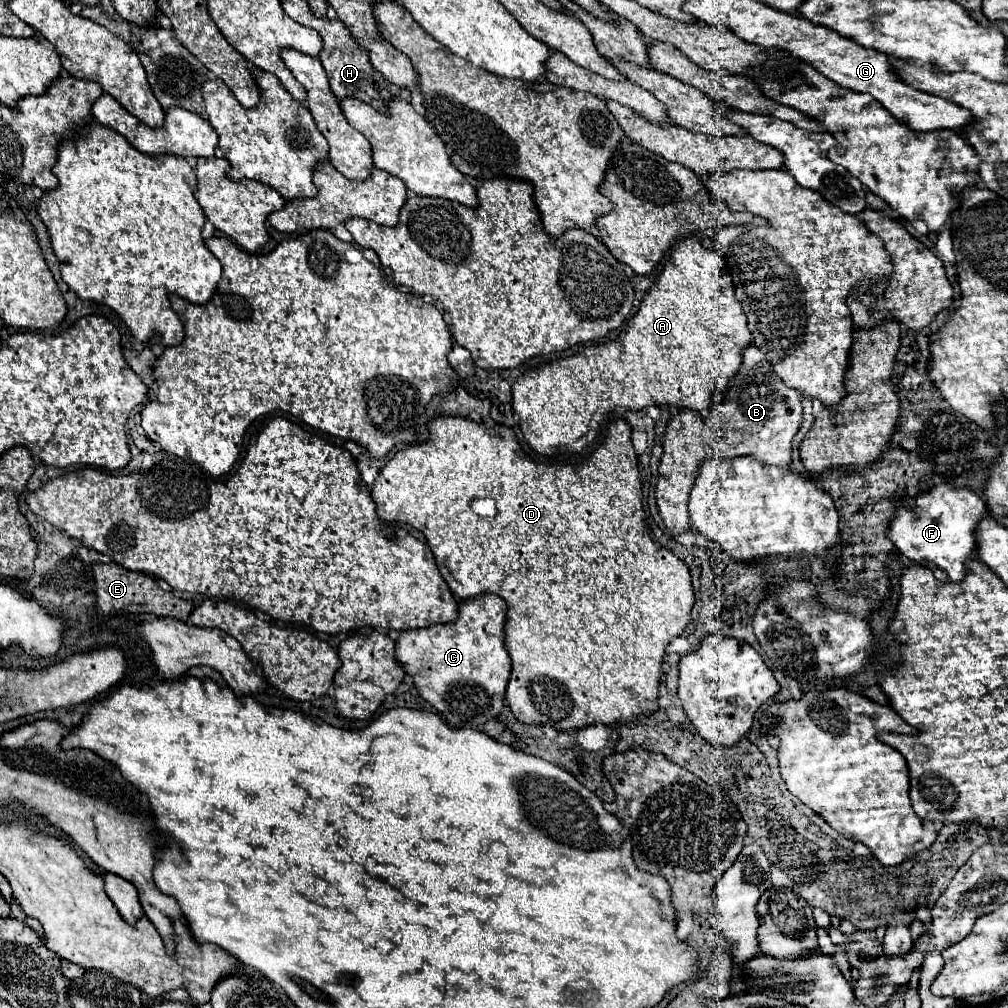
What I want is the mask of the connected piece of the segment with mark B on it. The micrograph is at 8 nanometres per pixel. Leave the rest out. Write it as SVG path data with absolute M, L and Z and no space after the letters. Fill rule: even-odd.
M749 345L743 353L743 363L733 377L733 381L725 387L715 391L713 397L713 409L711 415L701 419L697 411L691 409L679 409L671 415L667 421L667 429L663 435L663 455L659 463L659 481L655 487L655 497L657 497L657 507L661 513L661 519L665 521L667 529L677 535L683 533L689 527L689 515L687 515L687 503L689 503L689 493L697 477L697 467L699 463L709 457L709 455L725 455L725 457L739 457L739 455L753 455L761 463L767 465L777 465L777 467L789 467L791 463L791 439L801 427L803 419L803 407L801 407L801 397L795 389L789 389L773 371L771 363L765 361L765 353L757 349L755 345Z

